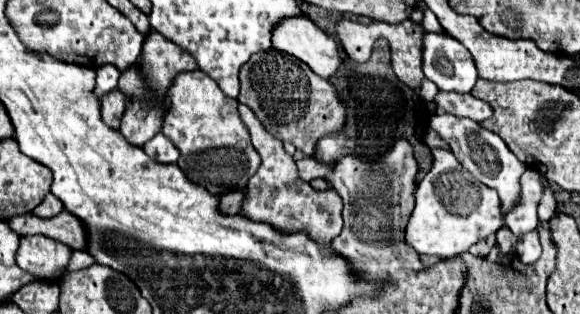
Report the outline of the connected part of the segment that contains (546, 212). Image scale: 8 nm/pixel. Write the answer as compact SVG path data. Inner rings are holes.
M544 179L544 185L546 185L546 193L544 193L544 199L542 199L542 203L540 203L540 211L538 211L540 221L542 221L542 219L552 219L552 215L554 215L554 207L556 207L552 189L550 189L550 185L548 185L546 179Z

